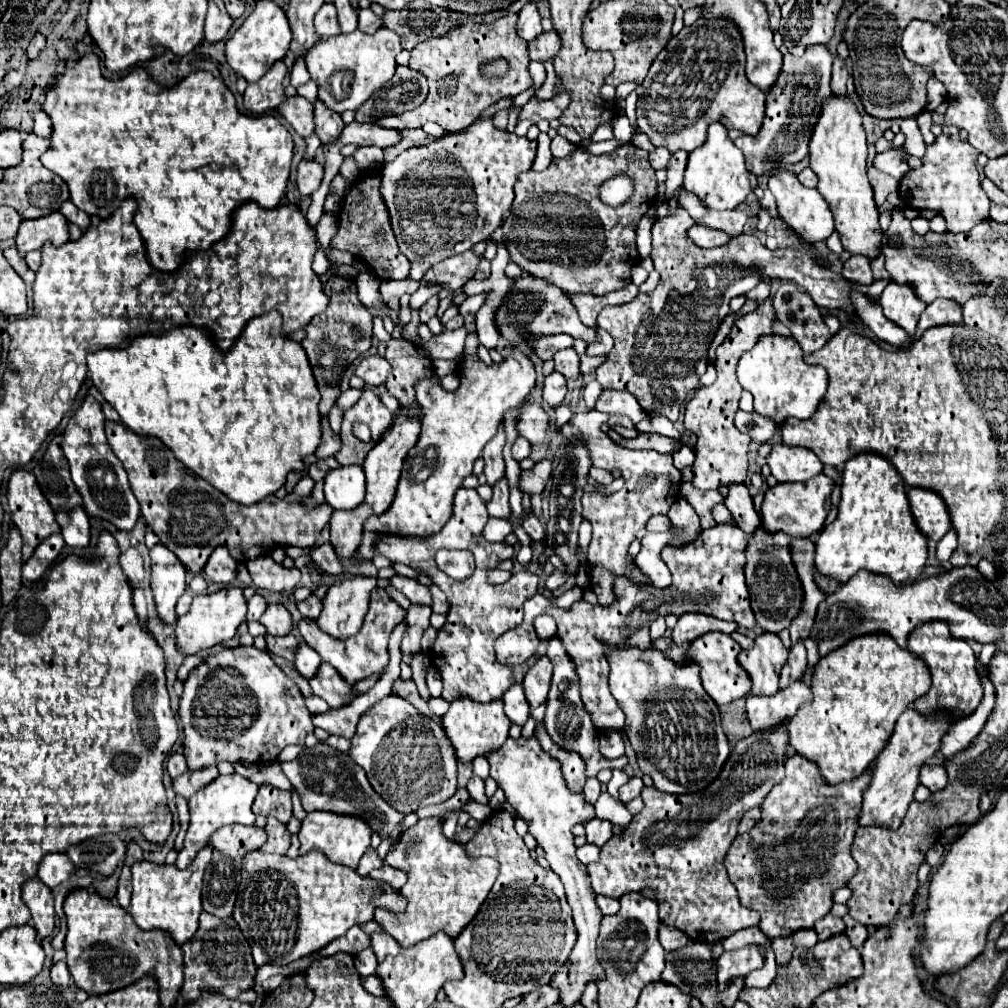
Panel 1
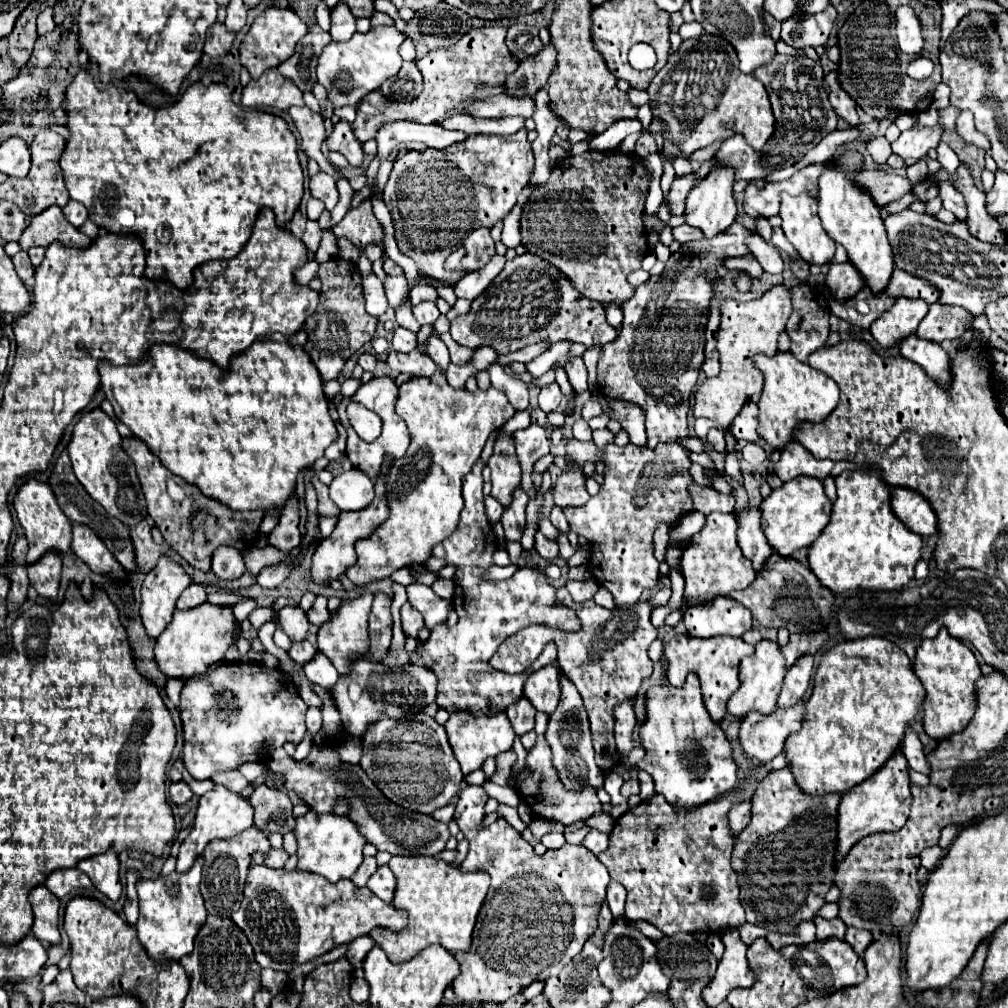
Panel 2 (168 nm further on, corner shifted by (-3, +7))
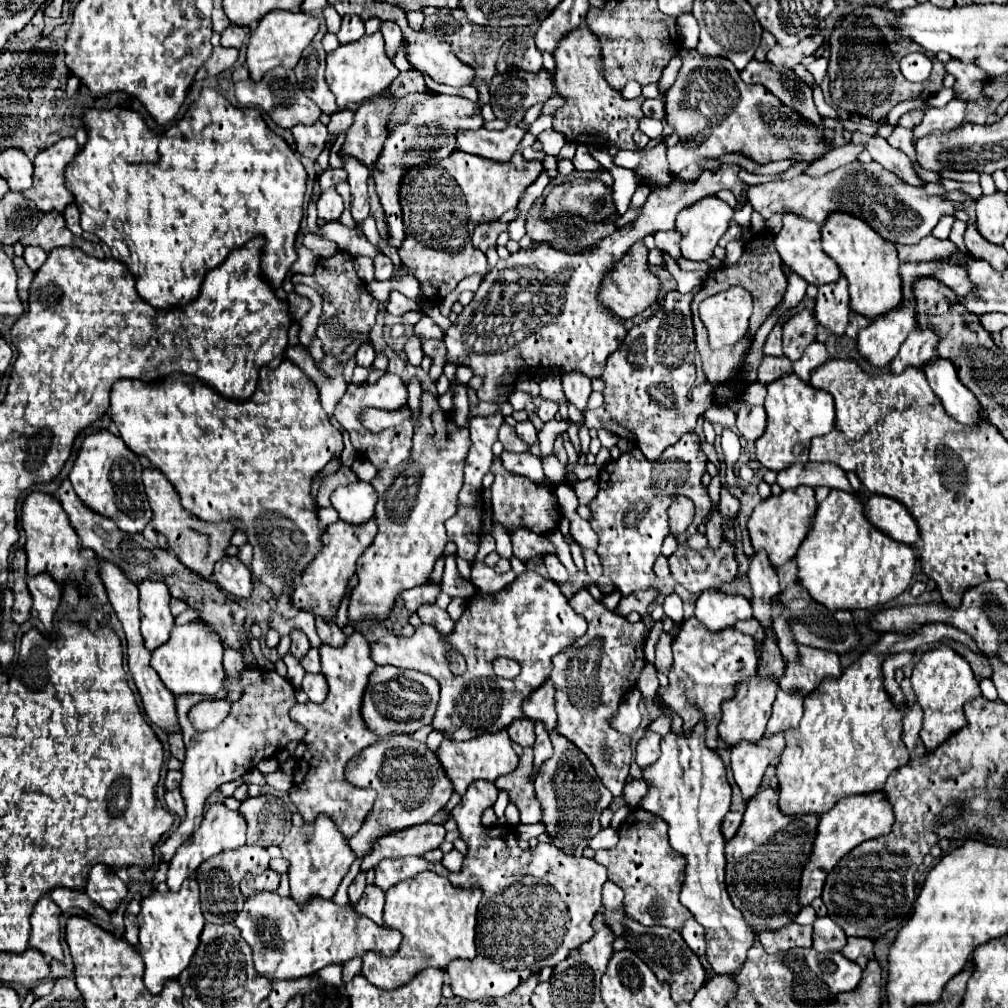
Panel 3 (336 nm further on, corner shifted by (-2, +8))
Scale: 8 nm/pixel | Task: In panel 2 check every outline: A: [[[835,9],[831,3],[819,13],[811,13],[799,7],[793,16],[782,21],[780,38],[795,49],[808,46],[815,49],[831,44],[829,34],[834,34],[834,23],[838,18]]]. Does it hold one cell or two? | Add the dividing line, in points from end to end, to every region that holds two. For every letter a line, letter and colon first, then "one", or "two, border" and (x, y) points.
A: one

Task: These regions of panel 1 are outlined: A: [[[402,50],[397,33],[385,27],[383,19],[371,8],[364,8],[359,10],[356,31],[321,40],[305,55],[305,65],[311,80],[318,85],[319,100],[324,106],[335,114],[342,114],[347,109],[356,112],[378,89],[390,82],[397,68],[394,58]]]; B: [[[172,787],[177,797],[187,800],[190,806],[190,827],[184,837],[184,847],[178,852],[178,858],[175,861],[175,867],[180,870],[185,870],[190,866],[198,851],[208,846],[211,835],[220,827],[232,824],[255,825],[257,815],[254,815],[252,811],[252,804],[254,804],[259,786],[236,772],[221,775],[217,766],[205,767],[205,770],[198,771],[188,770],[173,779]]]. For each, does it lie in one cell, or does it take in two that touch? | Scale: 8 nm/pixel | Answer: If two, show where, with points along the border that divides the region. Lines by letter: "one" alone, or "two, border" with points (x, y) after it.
A: two, border (383, 26), (380, 26), (373, 33), (357, 29)
B: two, border (220, 773), (213, 781), (203, 786), (187, 800)

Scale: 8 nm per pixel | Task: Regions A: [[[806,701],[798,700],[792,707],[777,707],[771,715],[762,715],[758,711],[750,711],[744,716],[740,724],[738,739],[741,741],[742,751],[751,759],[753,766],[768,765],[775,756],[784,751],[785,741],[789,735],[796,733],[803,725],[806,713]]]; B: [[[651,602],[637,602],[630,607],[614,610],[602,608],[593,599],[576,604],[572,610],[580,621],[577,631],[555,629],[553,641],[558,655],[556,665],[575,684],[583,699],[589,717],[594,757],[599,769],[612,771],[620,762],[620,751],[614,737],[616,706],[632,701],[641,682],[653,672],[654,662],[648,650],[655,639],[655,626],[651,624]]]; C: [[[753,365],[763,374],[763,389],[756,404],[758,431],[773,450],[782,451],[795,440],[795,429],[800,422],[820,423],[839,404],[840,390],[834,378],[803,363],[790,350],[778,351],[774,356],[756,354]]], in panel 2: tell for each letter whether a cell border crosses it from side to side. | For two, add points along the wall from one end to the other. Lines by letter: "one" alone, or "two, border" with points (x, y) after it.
A: one
B: one
C: one

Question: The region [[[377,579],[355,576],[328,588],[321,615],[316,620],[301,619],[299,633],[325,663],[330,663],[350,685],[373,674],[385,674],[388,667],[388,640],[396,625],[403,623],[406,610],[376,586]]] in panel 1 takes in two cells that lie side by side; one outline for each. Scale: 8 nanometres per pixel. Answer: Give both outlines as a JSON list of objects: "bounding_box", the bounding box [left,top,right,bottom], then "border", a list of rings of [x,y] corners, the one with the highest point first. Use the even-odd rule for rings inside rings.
[{"bounding_box":[316,576,377,641],"border":[[[355,576],[345,578],[328,588],[326,596],[323,599],[323,609],[321,615],[316,619],[319,631],[337,641],[346,641],[354,638],[361,631],[364,624],[365,615],[367,615],[371,592],[376,586],[377,579],[371,577]]]},{"bounding_box":[298,587,406,686],"border":[[[375,587],[371,592],[370,604],[367,615],[364,618],[364,624],[361,627],[361,631],[354,635],[354,638],[337,641],[319,631],[316,621],[308,618],[301,619],[300,623],[298,623],[298,629],[303,639],[306,640],[306,644],[310,645],[320,655],[322,661],[330,663],[344,680],[354,686],[358,681],[366,679],[370,675],[385,674],[389,663],[388,640],[390,639],[390,634],[396,625],[403,623],[404,618],[406,618],[406,612],[390,597],[386,589]]]}]

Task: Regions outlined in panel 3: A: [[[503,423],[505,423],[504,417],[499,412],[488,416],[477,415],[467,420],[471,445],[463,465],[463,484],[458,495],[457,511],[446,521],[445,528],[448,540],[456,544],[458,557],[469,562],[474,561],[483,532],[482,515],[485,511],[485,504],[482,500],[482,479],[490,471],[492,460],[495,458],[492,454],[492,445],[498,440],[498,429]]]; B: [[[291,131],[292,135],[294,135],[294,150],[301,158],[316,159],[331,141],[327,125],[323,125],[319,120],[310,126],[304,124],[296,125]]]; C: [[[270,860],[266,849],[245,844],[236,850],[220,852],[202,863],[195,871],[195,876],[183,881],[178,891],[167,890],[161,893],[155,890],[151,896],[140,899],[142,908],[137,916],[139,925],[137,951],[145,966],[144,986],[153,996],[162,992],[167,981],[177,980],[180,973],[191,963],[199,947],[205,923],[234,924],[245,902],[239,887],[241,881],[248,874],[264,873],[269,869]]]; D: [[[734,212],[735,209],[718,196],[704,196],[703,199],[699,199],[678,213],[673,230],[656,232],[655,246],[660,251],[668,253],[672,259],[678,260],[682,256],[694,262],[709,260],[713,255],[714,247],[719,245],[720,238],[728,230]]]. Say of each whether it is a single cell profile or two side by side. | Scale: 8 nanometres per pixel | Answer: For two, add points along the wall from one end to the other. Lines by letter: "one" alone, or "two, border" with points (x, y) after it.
A: one
B: one
C: two, border (194, 877), (199, 887), (200, 910), (205, 922)
D: two, border (674, 229), (680, 235), (678, 248), (681, 255)

